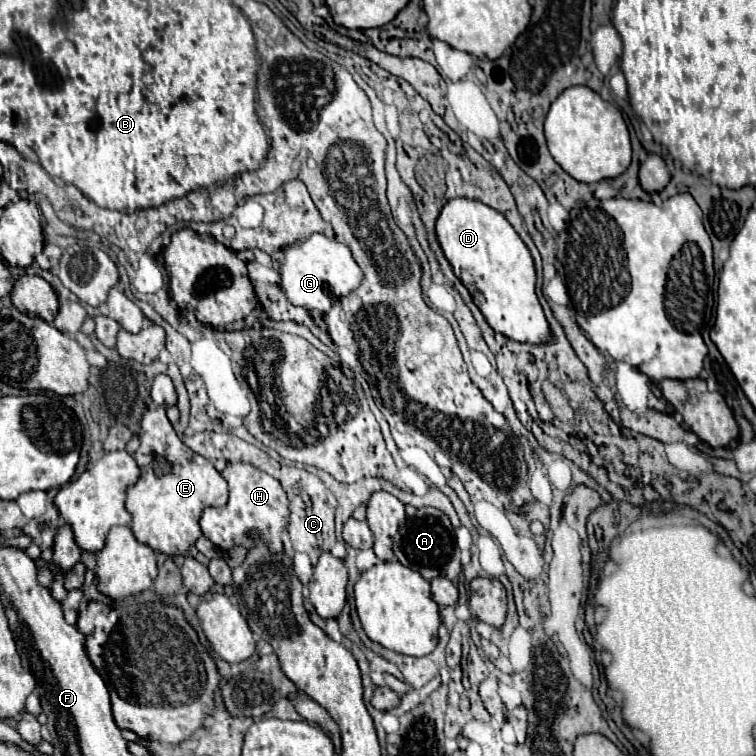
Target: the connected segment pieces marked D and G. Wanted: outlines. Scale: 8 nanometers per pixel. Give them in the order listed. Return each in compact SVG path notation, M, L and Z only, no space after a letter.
M452 199L444 205L436 221L436 235L456 277L462 279L464 273L472 275L474 283L464 285L472 295L476 291L482 293L484 299L474 301L496 333L532 345L550 343L554 339L536 295L534 259L524 241L500 211L474 199Z
M314 233L306 241L286 247L286 257L282 261L280 275L282 275L280 287L286 291L286 297L290 299L290 303L302 305L308 311L316 309L322 313L330 311L336 299L346 297L364 279L364 273L354 261L350 247L346 243L340 243L334 237L330 239L320 233Z

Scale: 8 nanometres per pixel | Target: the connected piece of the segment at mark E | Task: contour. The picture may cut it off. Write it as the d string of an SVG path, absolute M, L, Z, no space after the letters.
M164 407L146 409L142 417L140 449L134 459L140 467L138 481L128 487L126 509L132 513L132 531L138 541L166 555L184 553L200 535L198 515L202 507L222 507L228 499L228 485L216 467L186 447L166 417Z

